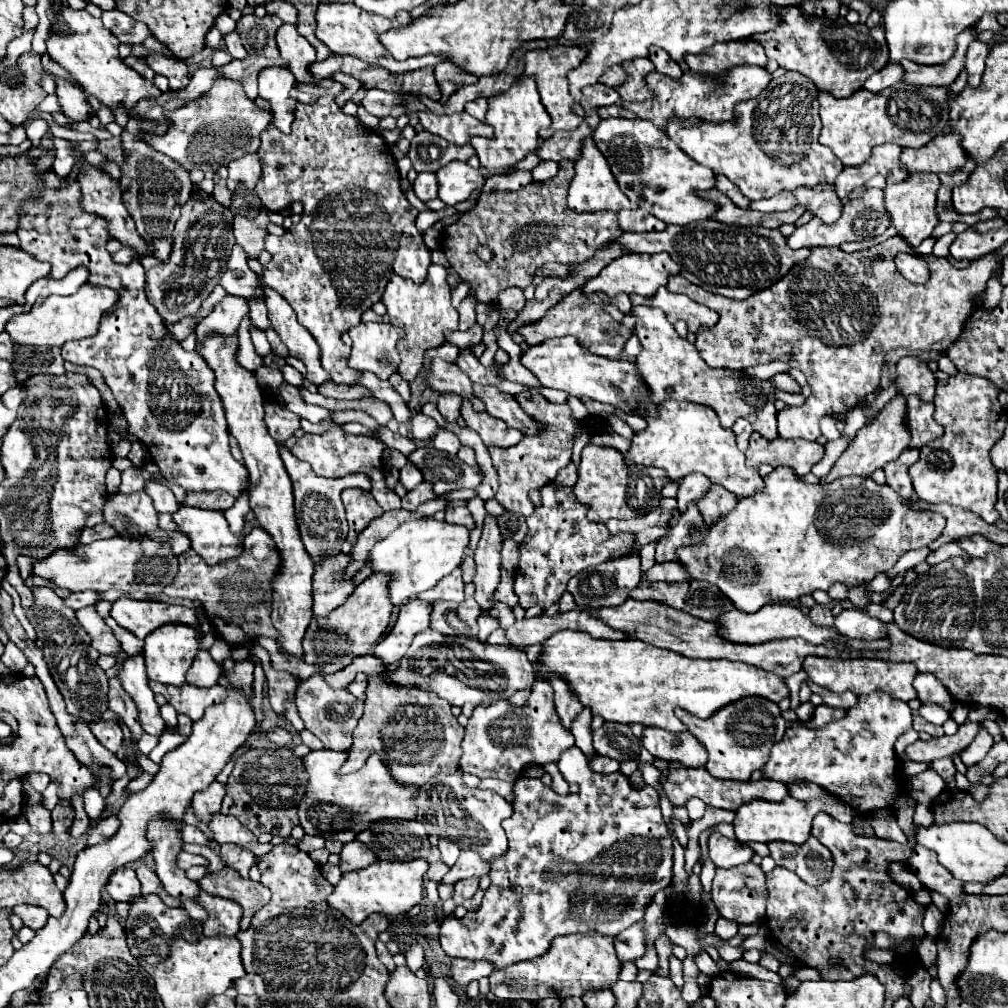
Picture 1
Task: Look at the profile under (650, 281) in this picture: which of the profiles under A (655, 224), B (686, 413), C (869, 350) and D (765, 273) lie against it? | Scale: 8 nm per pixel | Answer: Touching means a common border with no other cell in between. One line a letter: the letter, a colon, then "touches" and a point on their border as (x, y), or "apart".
A: apart
B: apart
C: touches (670, 277)
D: touches (672, 259)

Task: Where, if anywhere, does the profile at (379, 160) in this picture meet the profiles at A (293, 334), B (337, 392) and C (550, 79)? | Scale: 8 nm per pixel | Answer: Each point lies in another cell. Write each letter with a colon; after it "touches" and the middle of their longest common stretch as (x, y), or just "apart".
A: touches (301, 325)
B: touches (343, 383)
C: apart

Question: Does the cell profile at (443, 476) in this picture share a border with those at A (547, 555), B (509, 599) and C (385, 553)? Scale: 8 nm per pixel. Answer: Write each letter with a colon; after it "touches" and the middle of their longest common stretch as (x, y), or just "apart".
A: apart
B: apart
C: apart

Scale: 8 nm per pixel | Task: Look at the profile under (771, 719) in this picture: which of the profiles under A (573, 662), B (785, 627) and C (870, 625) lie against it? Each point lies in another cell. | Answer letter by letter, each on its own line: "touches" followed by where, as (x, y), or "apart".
A: touches (716, 711)
B: apart
C: apart

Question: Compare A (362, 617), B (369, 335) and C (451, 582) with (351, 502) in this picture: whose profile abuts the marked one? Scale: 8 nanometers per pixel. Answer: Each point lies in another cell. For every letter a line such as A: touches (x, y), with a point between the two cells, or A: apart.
A: apart
B: apart
C: apart

